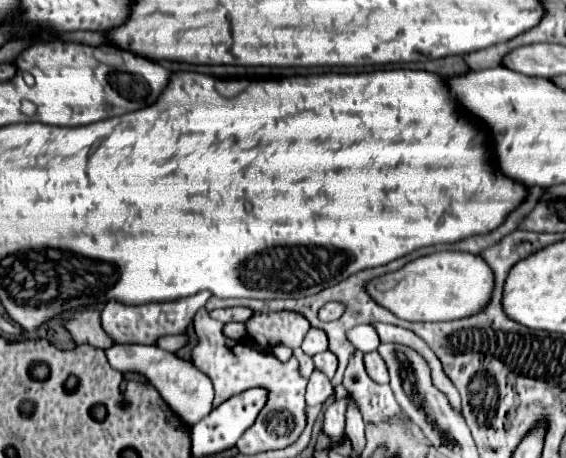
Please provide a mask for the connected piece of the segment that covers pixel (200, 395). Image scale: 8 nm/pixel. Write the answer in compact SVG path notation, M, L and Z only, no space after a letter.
M115 344L105 354L107 354L109 364L115 370L135 372L135 374L145 376L149 380L149 384L153 388L157 388L161 398L189 424L197 424L213 410L211 380L207 380L207 376L203 376L203 372L199 372L191 362L185 362L185 360L177 358L175 354L165 352L157 346L141 346L141 344L135 344L135 346L117 346Z

